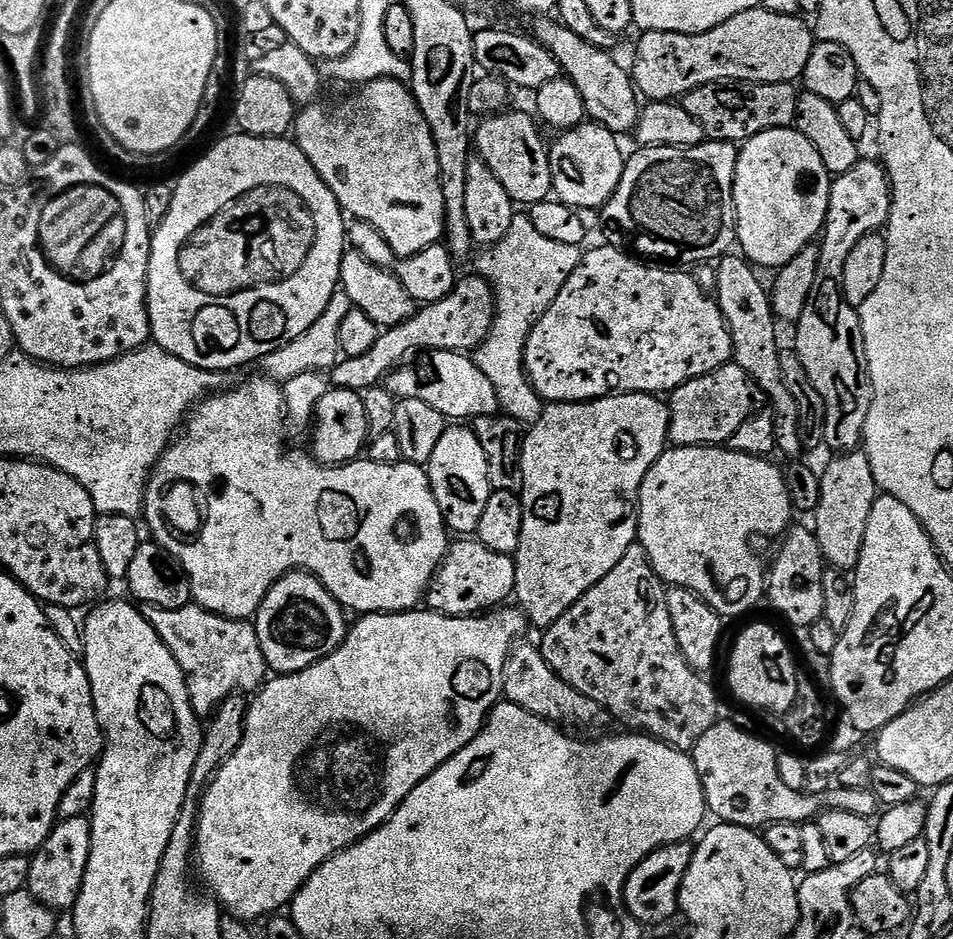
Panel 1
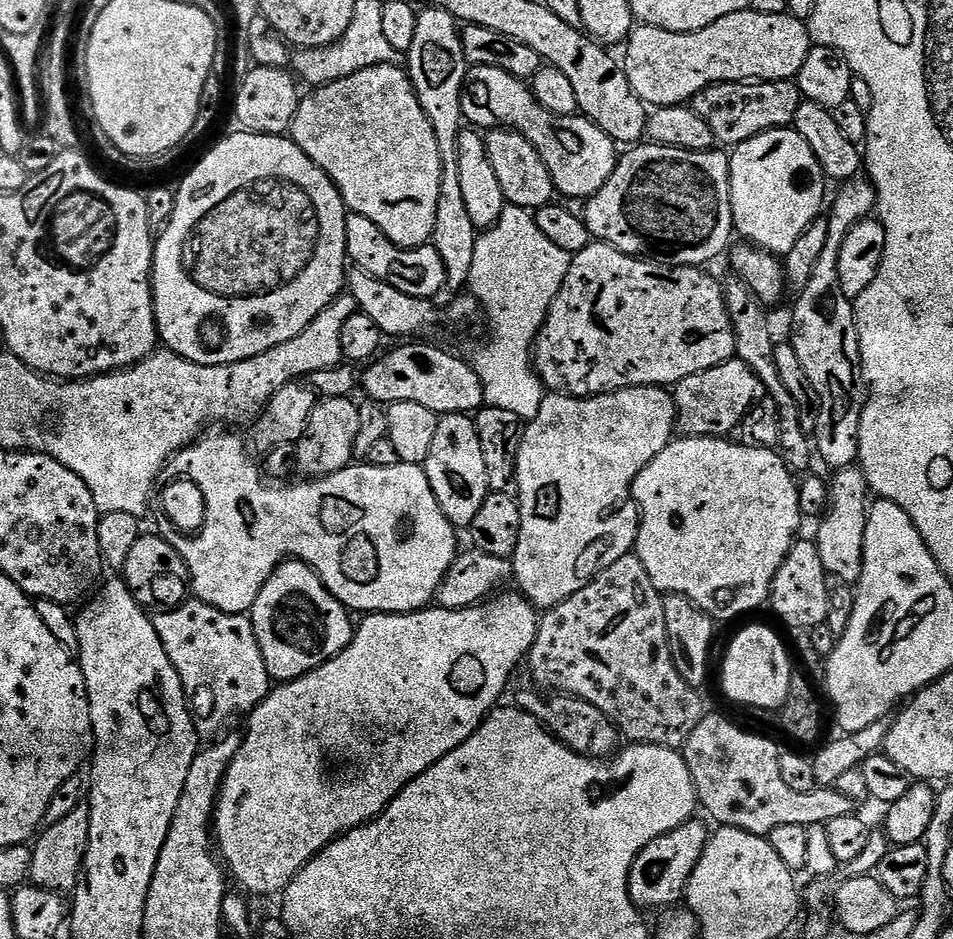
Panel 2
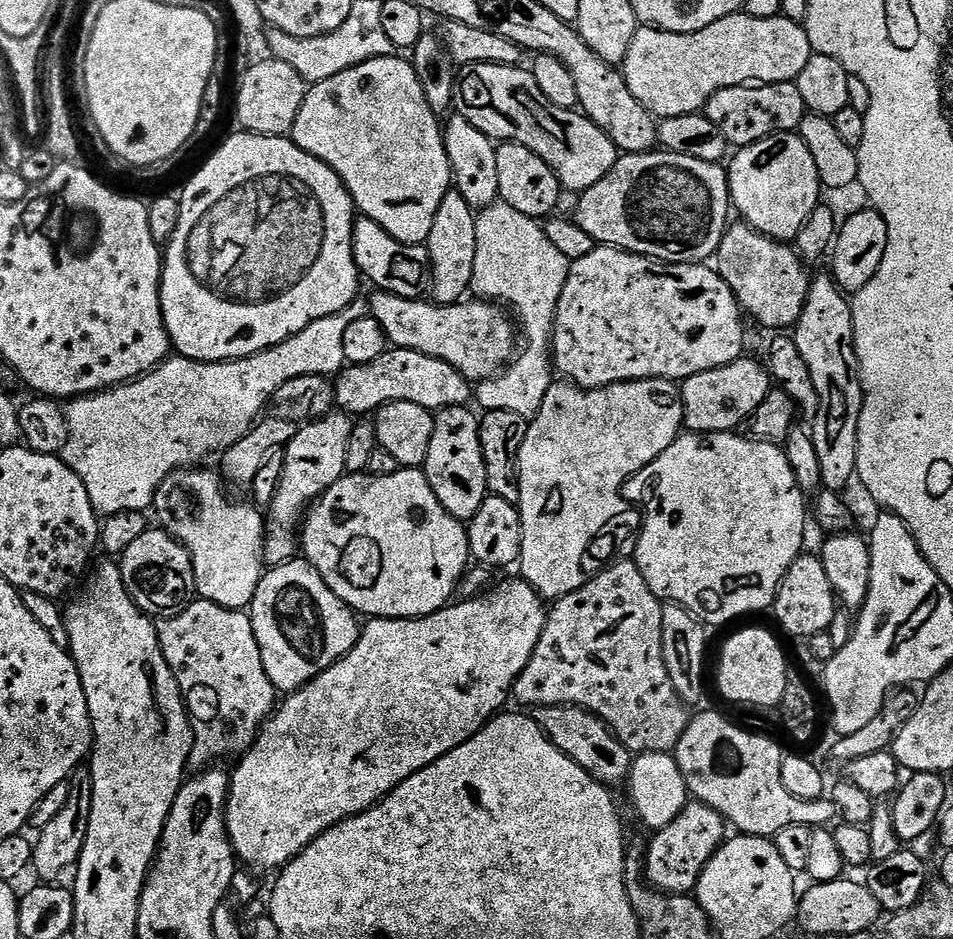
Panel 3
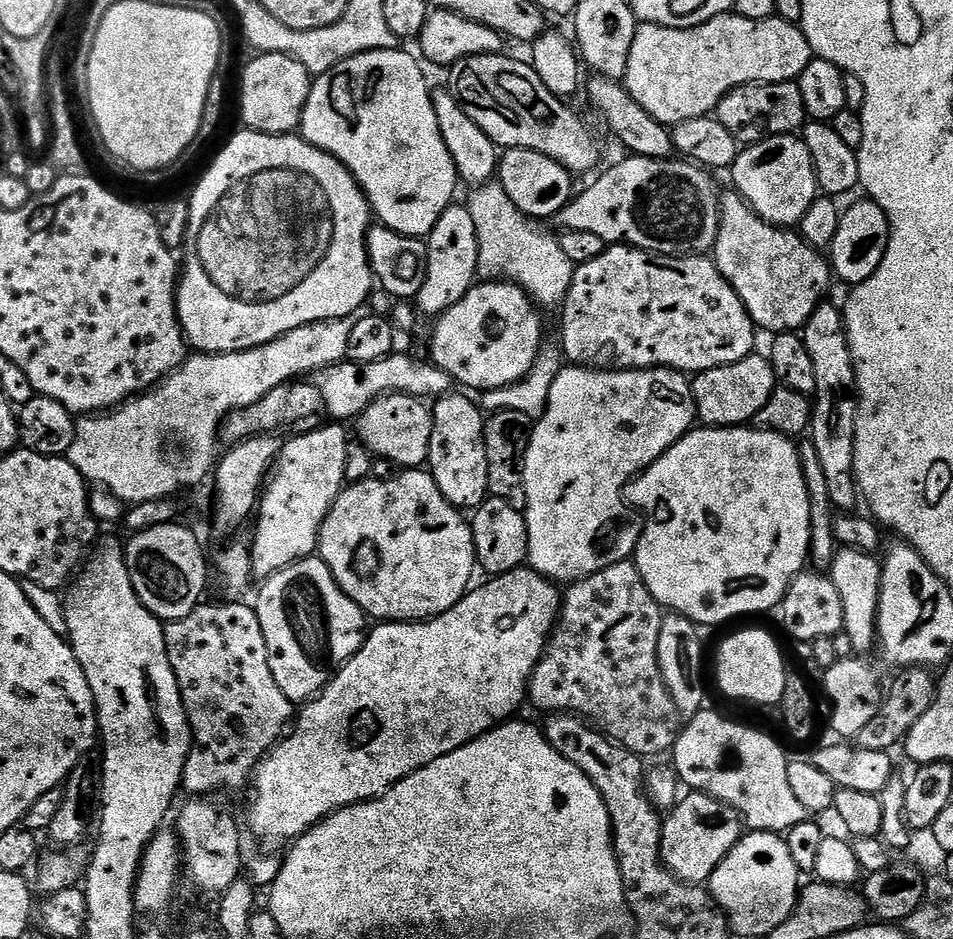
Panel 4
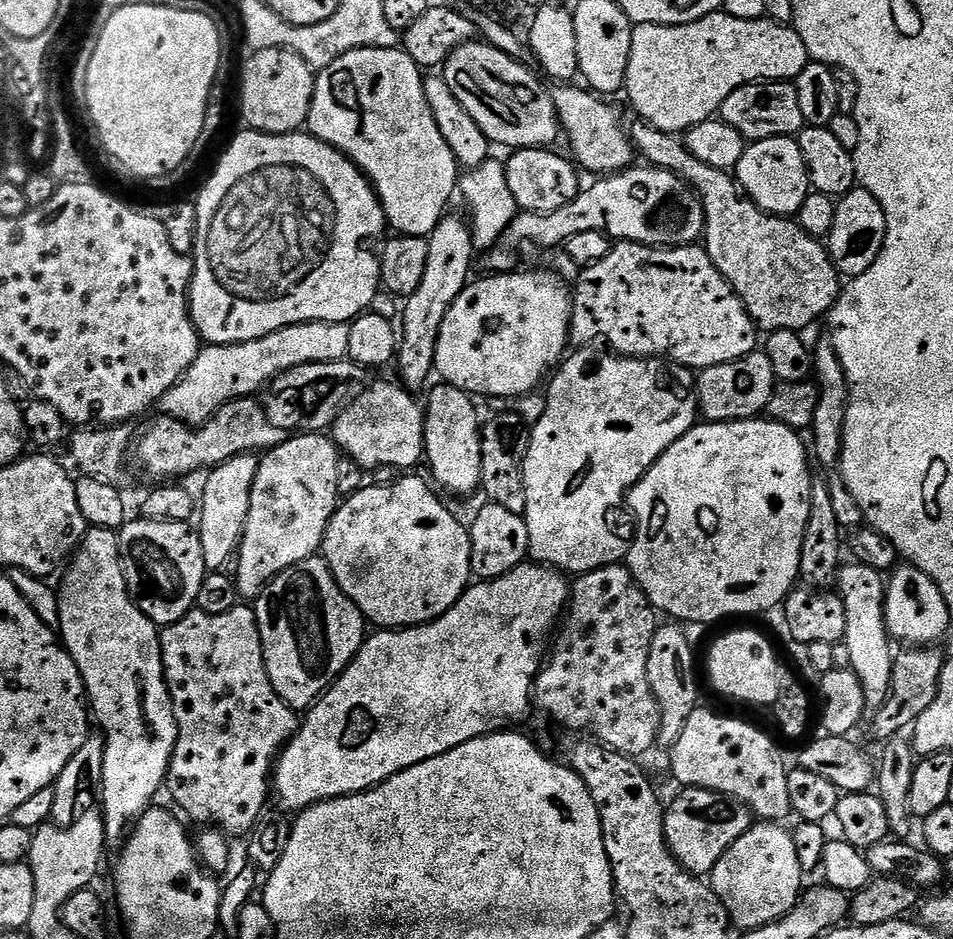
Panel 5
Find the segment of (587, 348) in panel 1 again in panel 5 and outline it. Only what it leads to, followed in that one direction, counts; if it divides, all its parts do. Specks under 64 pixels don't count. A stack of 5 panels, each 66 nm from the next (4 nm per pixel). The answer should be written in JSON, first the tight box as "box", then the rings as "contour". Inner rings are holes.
{"box":[571,242,758,370],"contour":[[[616,242],[612,245],[612,252],[602,258],[602,262],[594,262],[594,266],[583,269],[579,273],[576,284],[574,280],[574,291],[572,293],[572,335],[571,343],[576,346],[588,346],[591,340],[609,340],[613,344],[615,351],[620,356],[634,356],[637,358],[663,358],[672,360],[676,364],[682,364],[686,368],[693,370],[703,370],[710,366],[718,366],[726,362],[734,362],[743,356],[749,356],[751,352],[757,351],[756,332],[758,325],[753,320],[751,314],[746,310],[746,306],[738,298],[738,294],[726,282],[719,270],[714,266],[710,258],[708,249],[703,246],[689,246],[687,248],[651,248],[645,244],[629,244],[627,242]]]}

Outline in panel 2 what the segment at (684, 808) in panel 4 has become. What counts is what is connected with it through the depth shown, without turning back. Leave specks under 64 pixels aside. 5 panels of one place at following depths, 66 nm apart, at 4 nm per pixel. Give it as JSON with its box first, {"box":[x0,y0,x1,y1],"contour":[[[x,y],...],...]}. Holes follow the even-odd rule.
{"box":[628,818,710,910],"contour":[[[693,818],[678,826],[678,830],[670,830],[670,834],[654,838],[654,842],[650,842],[650,846],[646,846],[642,854],[638,854],[628,875],[628,896],[636,903],[637,908],[663,910],[679,905],[685,899],[694,866],[698,866],[706,850],[709,835],[710,828],[700,818]]]}

